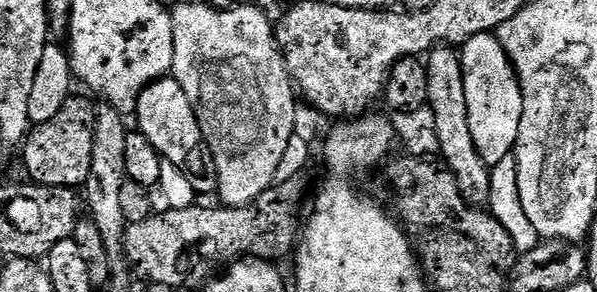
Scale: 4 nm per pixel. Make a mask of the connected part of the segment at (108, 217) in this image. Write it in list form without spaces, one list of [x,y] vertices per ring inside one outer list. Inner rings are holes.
[[[101,104],[93,110],[93,155],[91,170],[83,187],[83,202],[89,205],[88,213],[99,228],[105,245],[110,248],[122,245],[127,223],[123,208],[119,205],[119,188],[126,182],[125,176],[125,136],[127,127],[122,111],[116,107]],[[85,193],[85,194],[84,194]]]

